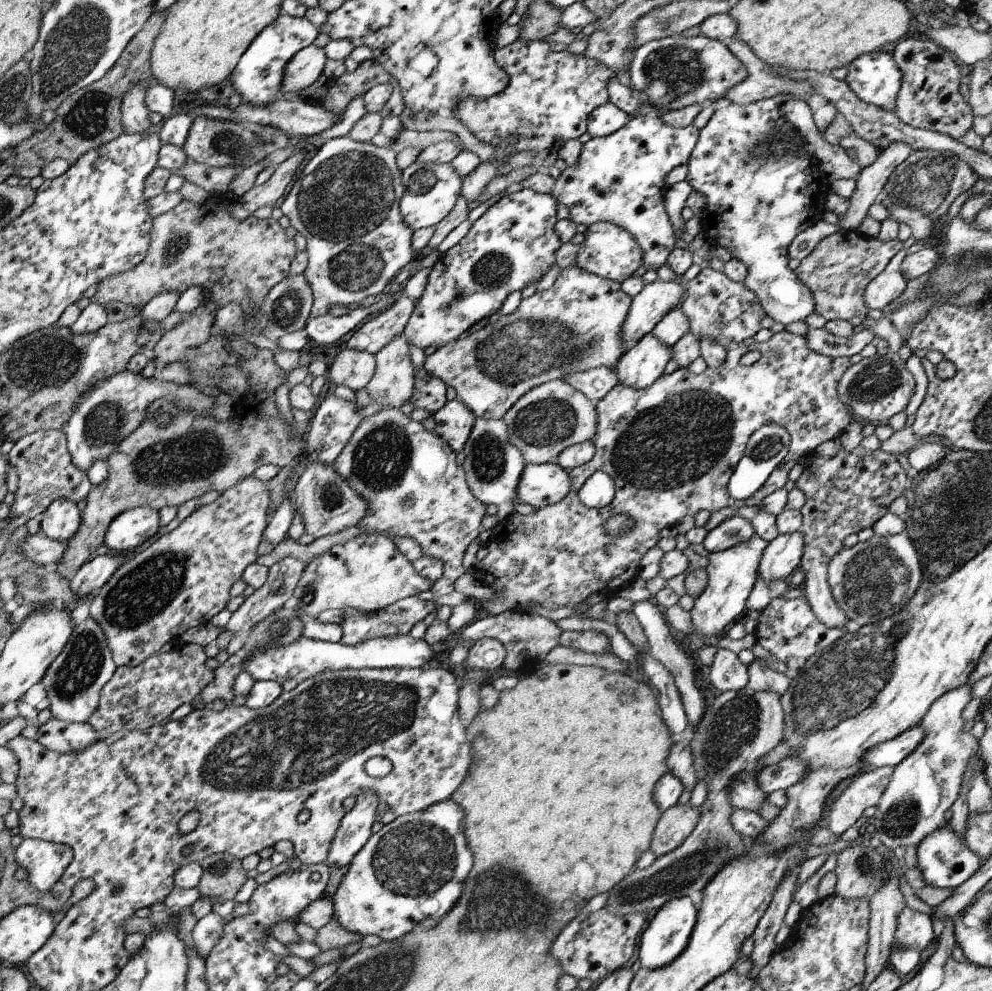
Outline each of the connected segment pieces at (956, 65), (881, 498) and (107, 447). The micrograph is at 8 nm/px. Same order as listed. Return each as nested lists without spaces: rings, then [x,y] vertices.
[[[919,33],[900,39],[890,50],[903,76],[895,106],[898,118],[915,129],[928,129],[953,139],[960,138],[972,126],[974,117],[964,94],[960,93],[960,78],[966,73],[966,67],[949,50]]]
[[[860,444],[852,452],[841,447],[831,458],[814,457],[812,463],[804,467],[801,476],[795,481],[795,486],[806,496],[804,506],[799,510],[803,516],[800,532],[804,537],[804,554],[799,566],[805,574],[801,588],[819,621],[830,628],[851,629],[852,627],[848,628],[849,618],[838,606],[827,581],[829,562],[844,548],[842,542],[850,534],[858,534],[873,527],[887,513],[889,504],[909,487],[907,473],[893,454],[882,449],[869,451]]]
[[[128,370],[112,375],[109,380],[104,379],[99,382],[85,394],[85,397],[82,397],[81,404],[74,409],[73,416],[62,430],[68,452],[72,457],[72,464],[87,474],[87,470],[94,462],[100,459],[107,460],[119,443],[150,418],[149,406],[161,398],[169,399],[178,408],[186,406],[186,409],[194,408],[194,404],[200,402],[198,386],[196,390],[196,386],[162,381],[157,376],[147,379],[140,373]]]

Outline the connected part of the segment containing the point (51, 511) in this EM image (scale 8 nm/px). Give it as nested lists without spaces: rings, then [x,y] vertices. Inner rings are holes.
[[[57,498],[41,514],[41,530],[51,539],[64,543],[71,539],[81,526],[81,512],[74,501]]]

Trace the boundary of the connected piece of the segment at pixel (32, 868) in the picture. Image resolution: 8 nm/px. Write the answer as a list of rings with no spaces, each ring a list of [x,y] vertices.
[[[24,839],[15,850],[15,859],[17,865],[28,872],[26,881],[49,895],[51,888],[72,862],[73,849],[42,839]]]

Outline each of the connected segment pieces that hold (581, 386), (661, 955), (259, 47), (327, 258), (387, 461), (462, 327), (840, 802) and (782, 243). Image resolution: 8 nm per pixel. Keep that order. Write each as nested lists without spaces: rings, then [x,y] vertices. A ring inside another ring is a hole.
[[[594,367],[573,373],[565,372],[563,378],[595,404],[619,383],[616,367]]]
[[[690,897],[673,898],[665,902],[648,920],[647,927],[641,932],[638,958],[641,965],[648,970],[669,965],[689,943],[694,925],[697,921],[696,906]]]
[[[288,13],[280,15],[272,25],[268,25],[256,40],[252,42],[244,56],[240,58],[234,70],[232,86],[241,96],[248,97],[253,105],[269,105],[272,98],[282,88],[282,77],[286,63],[304,47],[312,45],[318,30],[306,17],[291,17]]]
[[[402,128],[390,148],[377,147],[372,143],[359,143],[347,136],[336,137],[317,145],[314,157],[302,168],[298,180],[281,204],[282,214],[288,216],[290,224],[306,237],[308,255],[304,272],[313,292],[312,317],[321,317],[333,308],[362,306],[366,298],[386,288],[400,270],[412,260],[411,238],[413,230],[404,224],[399,211],[404,192],[403,171],[396,165],[396,155],[401,142],[432,140],[432,131],[414,131]]]
[[[382,409],[361,420],[333,462],[333,469],[356,494],[369,502],[369,509],[357,526],[371,535],[385,533],[391,537],[414,539],[424,555],[443,562],[443,576],[451,581],[466,573],[462,567],[462,557],[468,544],[481,533],[480,522],[487,508],[469,489],[464,467],[456,463],[456,455],[442,437],[425,430],[421,422],[404,416],[399,410]]]
[[[521,189],[515,193],[510,193],[503,198],[500,198],[493,206],[488,208],[478,220],[476,220],[471,226],[468,234],[458,242],[458,244],[451,247],[445,253],[441,253],[438,257],[437,262],[431,267],[429,277],[426,283],[426,288],[419,298],[418,303],[414,307],[408,322],[405,324],[403,330],[403,337],[408,341],[409,346],[414,345],[415,347],[421,348],[423,351],[428,346],[448,344],[449,342],[455,341],[458,337],[467,334],[477,326],[484,324],[492,314],[496,314],[502,306],[502,302],[506,300],[514,291],[521,291],[530,284],[538,284],[542,280],[542,276],[552,268],[552,264],[555,264],[556,251],[562,246],[562,241],[558,238],[556,231],[554,230],[555,224],[559,221],[556,217],[558,212],[558,200],[554,198],[552,193],[537,193],[532,189]]]
[[[885,766],[872,769],[872,772],[864,770],[851,778],[848,788],[828,808],[829,832],[841,835],[861,819],[866,808],[876,807],[894,769],[895,766]]]
[[[764,99],[749,105],[739,105],[736,103],[730,104],[728,107],[716,109],[706,126],[699,130],[699,137],[695,144],[694,150],[691,152],[691,157],[687,162],[688,174],[685,178],[688,184],[698,192],[702,192],[706,196],[705,208],[702,210],[704,214],[704,220],[702,230],[706,240],[711,244],[712,247],[722,246],[726,248],[732,257],[737,258],[740,262],[743,262],[747,268],[747,277],[743,280],[743,283],[750,289],[760,301],[762,308],[765,310],[765,314],[770,316],[772,320],[780,322],[780,324],[790,324],[790,322],[798,322],[798,320],[804,321],[805,318],[814,313],[814,299],[810,289],[801,282],[796,276],[796,273],[788,267],[788,246],[800,232],[804,232],[806,228],[814,226],[816,222],[822,220],[823,213],[826,211],[824,203],[826,202],[826,196],[828,196],[830,180],[828,177],[820,176],[820,172],[816,163],[812,161],[811,152],[801,150],[801,140],[804,139],[802,136],[798,137],[798,130],[790,124],[785,117],[780,116],[780,100]],[[792,141],[793,146],[791,147],[791,154],[785,154],[785,142]]]

